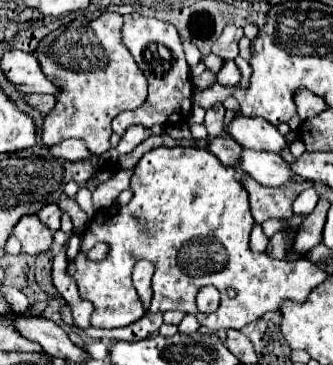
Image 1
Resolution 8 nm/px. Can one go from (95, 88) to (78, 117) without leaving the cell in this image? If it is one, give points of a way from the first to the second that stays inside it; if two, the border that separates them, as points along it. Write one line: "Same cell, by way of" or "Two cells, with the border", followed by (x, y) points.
Same cell, by way of (84, 103)

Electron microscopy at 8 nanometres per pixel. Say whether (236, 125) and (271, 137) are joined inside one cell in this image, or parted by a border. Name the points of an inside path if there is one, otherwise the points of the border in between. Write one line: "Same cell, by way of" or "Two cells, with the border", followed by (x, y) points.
Same cell, by way of (254, 131)

